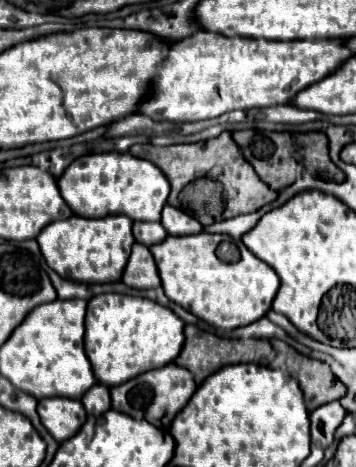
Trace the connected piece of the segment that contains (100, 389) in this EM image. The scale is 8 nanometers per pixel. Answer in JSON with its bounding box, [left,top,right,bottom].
[84,384,110,416]

